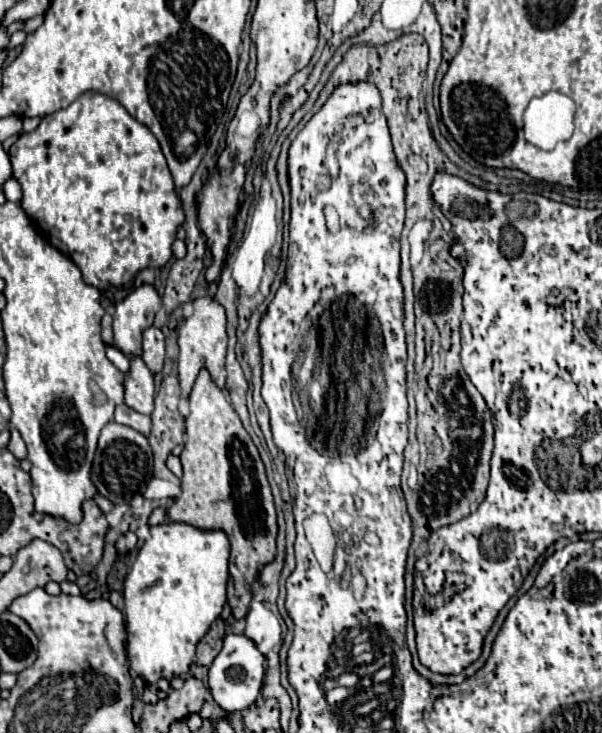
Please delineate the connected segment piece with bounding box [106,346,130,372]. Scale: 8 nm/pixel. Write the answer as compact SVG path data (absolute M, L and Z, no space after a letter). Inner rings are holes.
M106 346L106 356L108 356L108 360L110 360L114 366L118 366L122 372L128 372L130 362L128 362L128 358L126 358L120 350L116 350L116 348L112 348L112 346Z

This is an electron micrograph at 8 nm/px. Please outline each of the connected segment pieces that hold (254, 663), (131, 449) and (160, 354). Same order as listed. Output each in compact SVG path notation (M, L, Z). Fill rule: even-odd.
M228 634L224 638L224 646L220 654L214 658L208 672L208 686L214 696L214 702L228 712L244 710L250 704L254 704L262 688L262 680L264 680L264 656L256 648L256 644L246 636Z
M108 422L100 434L98 450L92 462L92 482L96 490L104 498L108 498L112 504L130 504L132 498L140 494L152 478L150 458L152 458L152 452L150 452L146 436L142 436L140 432L128 426Z
M150 326L144 332L144 340L142 340L142 360L146 362L148 370L152 374L162 372L162 364L164 364L164 334Z

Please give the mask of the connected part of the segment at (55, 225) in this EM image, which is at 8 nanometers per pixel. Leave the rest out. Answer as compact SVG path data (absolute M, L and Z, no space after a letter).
M84 92L68 108L44 116L42 124L36 130L20 134L20 138L10 146L10 162L12 162L12 178L20 182L22 192L24 192L24 196L22 196L24 212L36 222L36 226L40 228L40 232L46 236L48 242L52 242L60 252L68 254L74 260L74 264L84 274L86 284L90 284L98 290L118 288L118 286L128 284L140 270L156 268L156 266L160 268L172 258L172 242L176 240L176 230L178 230L178 226L184 224L184 218L186 218L184 210L182 210L182 200L176 192L172 174L168 170L168 164L166 164L166 158L160 150L158 140L144 124L140 124L136 118L132 118L118 100L104 96L104 94L98 94L98 92Z

